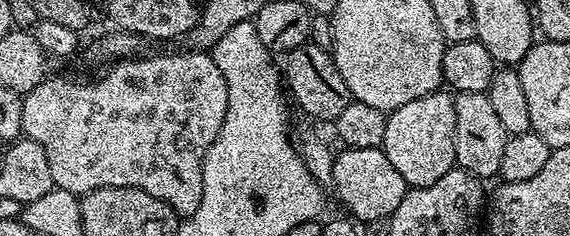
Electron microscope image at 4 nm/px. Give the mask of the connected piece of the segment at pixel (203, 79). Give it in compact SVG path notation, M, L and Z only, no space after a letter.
M201 49L189 51L173 51L170 55L148 55L132 59L122 59L114 62L108 68L102 79L94 83L76 83L73 79L53 79L46 77L34 91L28 92L22 101L22 127L24 138L34 139L47 153L48 164L51 167L51 177L55 187L62 187L79 197L89 191L98 191L104 187L134 187L143 189L143 193L151 193L151 197L159 197L164 203L169 203L178 217L188 217L199 209L199 201L203 201L203 161L207 149L211 149L211 141L219 133L223 125L223 117L227 115L227 81L223 81L223 73L219 65L215 65L212 54Z

